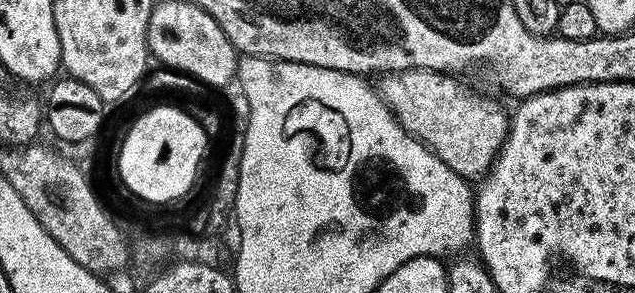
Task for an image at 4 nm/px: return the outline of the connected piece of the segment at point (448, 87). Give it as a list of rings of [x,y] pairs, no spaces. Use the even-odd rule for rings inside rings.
[[[395,71],[392,75],[382,76],[378,80],[379,98],[387,104],[387,108],[395,114],[395,119],[420,143],[430,147],[432,153],[440,159],[453,173],[457,173],[468,181],[478,180],[486,176],[495,164],[495,158],[507,139],[509,115],[503,112],[499,103],[486,99],[483,95],[474,95],[467,87],[459,84],[458,78],[441,75],[438,71]]]

